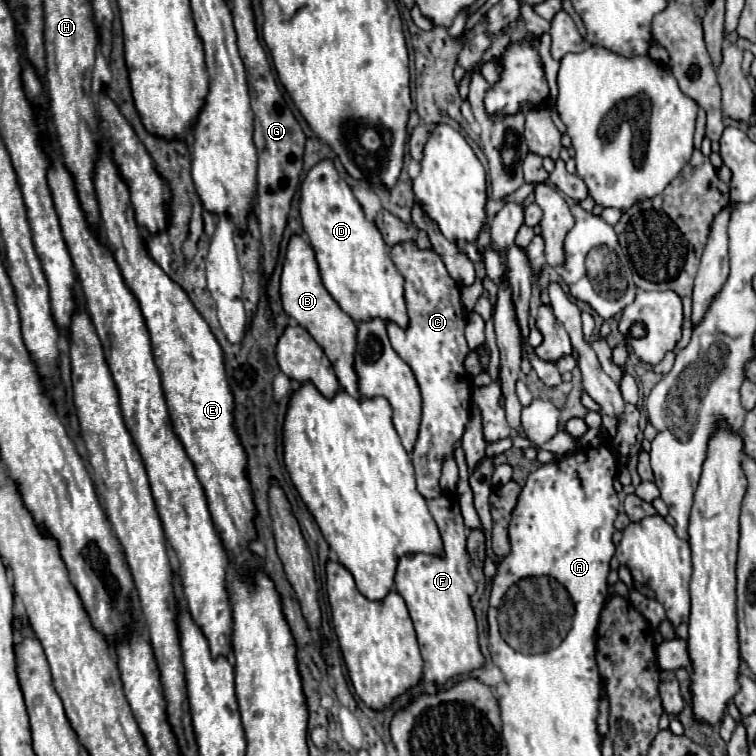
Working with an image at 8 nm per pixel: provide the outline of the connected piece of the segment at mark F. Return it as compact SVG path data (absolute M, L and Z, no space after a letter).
M441 493L437 499L429 499L427 507L441 531L443 553L403 555L395 571L395 589L405 599L417 631L417 641L425 661L423 677L427 681L443 685L447 679L455 675L469 673L481 667L483 655L477 643L475 615L469 605L469 597L475 593L475 581L469 575L469 555L465 549L467 535L459 501L457 497L453 499L453 495Z

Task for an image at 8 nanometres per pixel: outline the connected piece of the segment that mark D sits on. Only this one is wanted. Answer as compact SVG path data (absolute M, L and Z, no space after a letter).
M331 159L319 161L301 183L301 223L315 251L323 285L339 307L353 319L383 317L407 327L407 311L403 299L403 277L389 257L379 229L369 221L355 199L351 187L339 177Z

